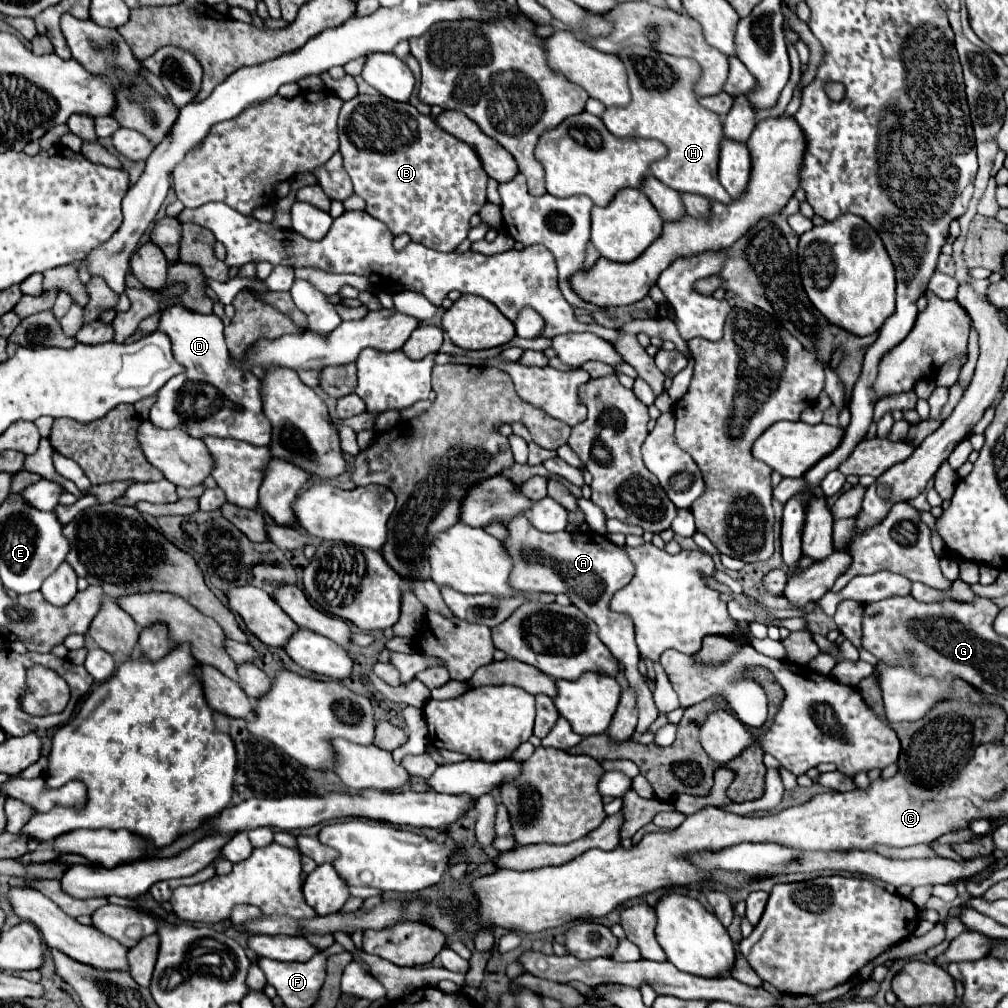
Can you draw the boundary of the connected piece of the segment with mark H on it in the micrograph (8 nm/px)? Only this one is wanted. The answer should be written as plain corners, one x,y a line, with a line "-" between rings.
629,48
619,52
629,72
631,104
625,108
607,108
601,120
615,136
655,138
669,148
669,158
663,158
651,166
651,174
677,192
691,192
717,202
731,202
731,196
719,186
719,144
723,142
721,116
699,106
693,92
699,80
699,64
691,58
677,58
645,48

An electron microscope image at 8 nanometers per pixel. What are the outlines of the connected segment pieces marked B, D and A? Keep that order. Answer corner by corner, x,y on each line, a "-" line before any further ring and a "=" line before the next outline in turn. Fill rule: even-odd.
357,94
343,102
339,114
339,142
343,166
351,176
353,190
365,200
365,210
385,222
395,236
409,234
413,242
437,252
453,252
467,238
471,216
487,202
485,188
489,178
475,150
449,132
443,132
435,118
419,114
417,108
407,102
383,98
383,94
=
171,304
159,314
157,330
169,336
173,356
187,370
171,378
163,390
159,390
157,402
149,412
149,422
157,428
181,428
193,438
219,436
245,440
253,446
267,446
271,440
271,424
263,414
261,380
251,372
231,368
221,318
217,314
195,314
179,304
-
191,380
207,384
187,384
-
227,400
233,404
227,404
=
523,516
513,518
507,530
509,530
509,538
503,544
513,558
513,570
509,576
511,586
521,592
565,592
571,598
571,602
579,606
581,612
585,612
591,620
597,622
599,638
603,638
603,642
621,662
629,686
637,690
639,722
635,732
643,734
645,730
649,730
649,726
659,716
659,710
653,702
653,694
649,686
643,682
637,670
639,650
635,646
635,630
627,614
613,614
613,610
609,610
609,602
615,590
629,584
635,572
625,550
615,546
605,536
597,536
595,532
577,532
577,534
539,532

